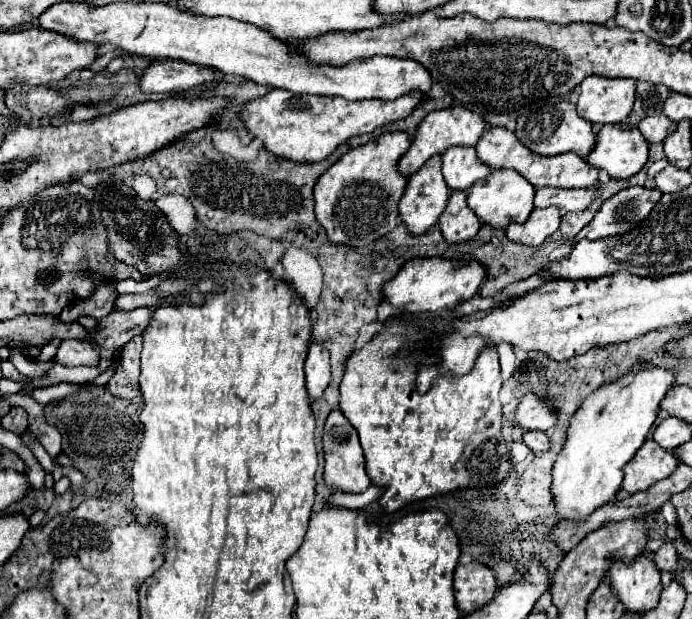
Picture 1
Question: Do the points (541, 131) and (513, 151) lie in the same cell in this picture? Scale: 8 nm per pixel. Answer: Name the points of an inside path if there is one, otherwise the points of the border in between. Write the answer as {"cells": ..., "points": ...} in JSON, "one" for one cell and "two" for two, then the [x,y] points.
{"cells":"two","points":[[515,132],[517,139],[527,149],[537,153],[537,155],[554,157],[555,155],[561,155],[561,153],[573,152],[579,157],[586,159]]}

